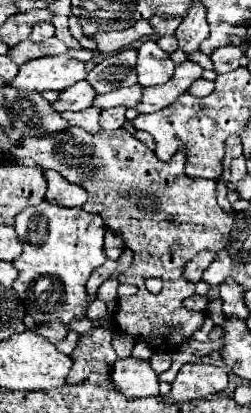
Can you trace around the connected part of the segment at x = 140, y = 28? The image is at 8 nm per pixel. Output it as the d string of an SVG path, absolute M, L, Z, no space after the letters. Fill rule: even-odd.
M140 20L134 26L122 30L122 32L100 32L92 36L92 42L98 46L100 54L112 54L116 50L122 50L134 42L138 42L142 36L152 36L154 30L148 24L148 20Z

